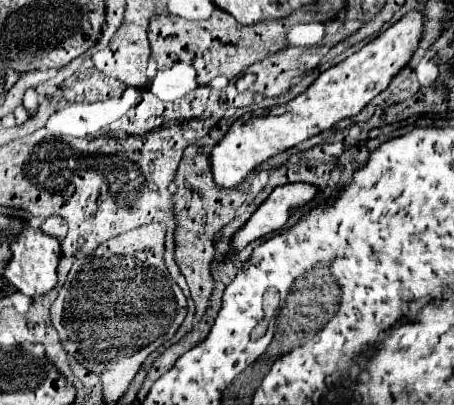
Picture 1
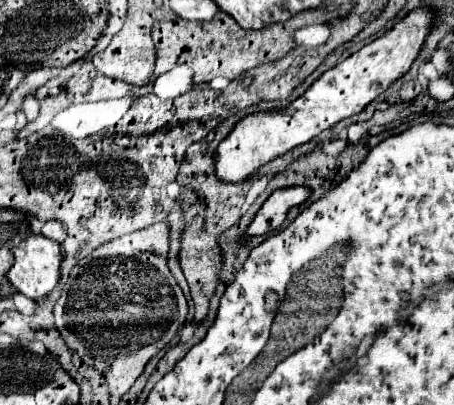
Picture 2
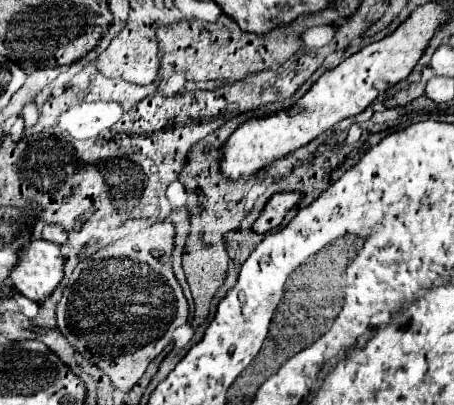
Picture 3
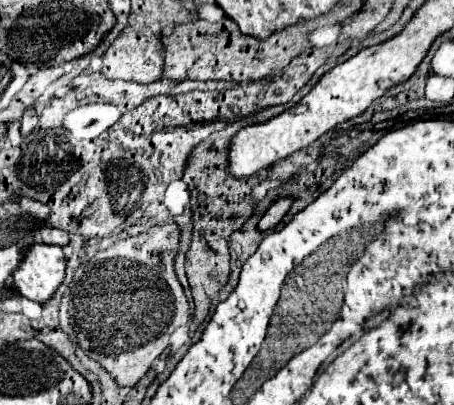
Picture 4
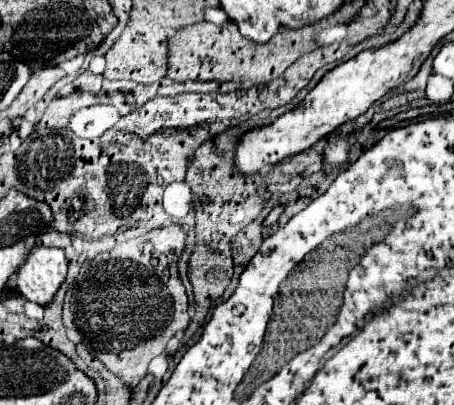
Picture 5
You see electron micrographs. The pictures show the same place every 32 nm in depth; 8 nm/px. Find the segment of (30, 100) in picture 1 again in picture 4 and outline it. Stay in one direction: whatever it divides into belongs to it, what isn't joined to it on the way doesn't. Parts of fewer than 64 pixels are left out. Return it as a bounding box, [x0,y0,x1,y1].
[20,108,38,136]

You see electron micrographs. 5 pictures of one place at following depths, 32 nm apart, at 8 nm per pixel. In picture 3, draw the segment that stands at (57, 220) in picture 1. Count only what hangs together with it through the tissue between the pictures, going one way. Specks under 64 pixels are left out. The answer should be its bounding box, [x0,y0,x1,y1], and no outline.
[42,224,68,244]

